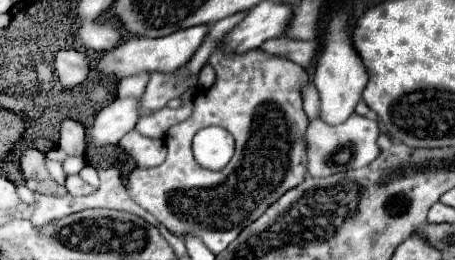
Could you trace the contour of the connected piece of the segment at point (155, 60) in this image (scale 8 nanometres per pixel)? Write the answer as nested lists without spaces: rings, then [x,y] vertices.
[[[198,25],[198,27],[190,27],[186,31],[176,31],[174,35],[166,35],[162,39],[128,39],[126,43],[106,51],[98,61],[96,61],[96,71],[114,79],[124,79],[130,75],[138,75],[142,71],[146,73],[172,73],[178,67],[184,67],[186,61],[194,55],[194,51],[198,49],[198,45],[202,43],[204,35],[206,35],[208,27],[206,25]]]

